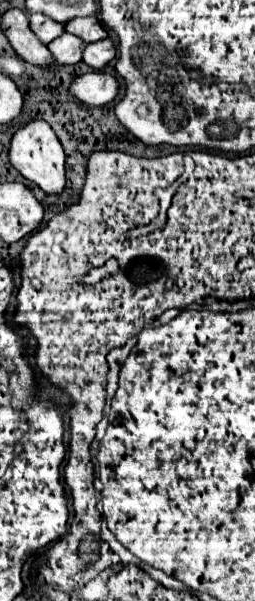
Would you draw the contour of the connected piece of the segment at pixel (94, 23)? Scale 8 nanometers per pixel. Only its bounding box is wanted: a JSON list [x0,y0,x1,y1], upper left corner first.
[65,16,107,44]

